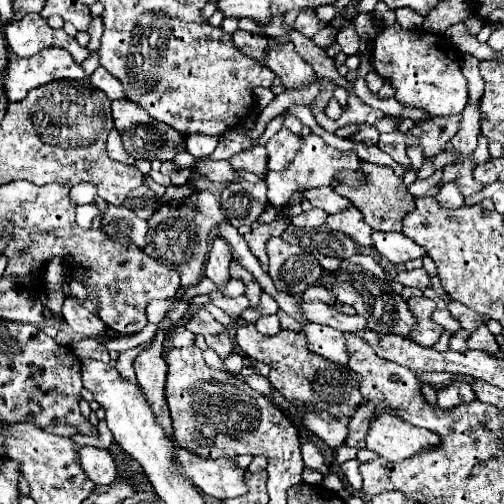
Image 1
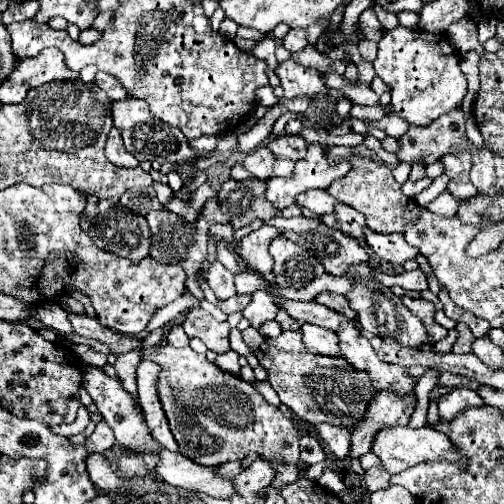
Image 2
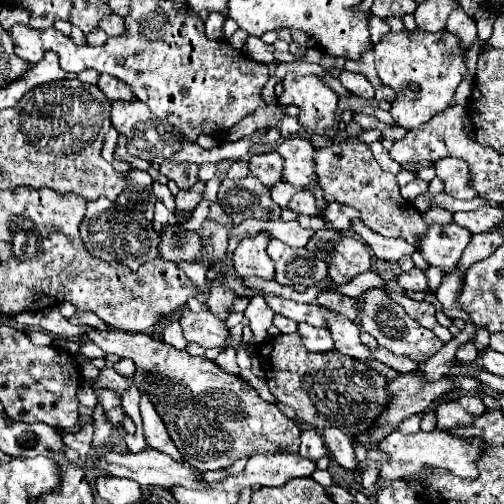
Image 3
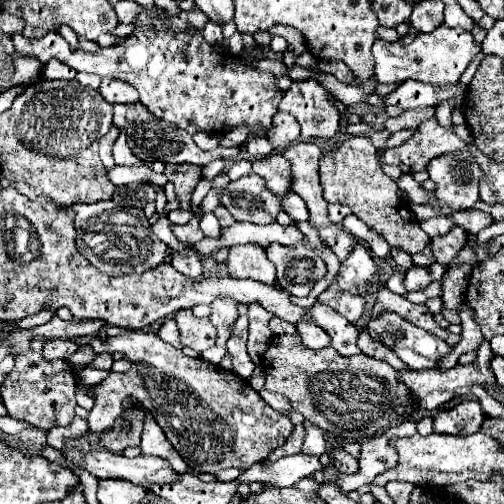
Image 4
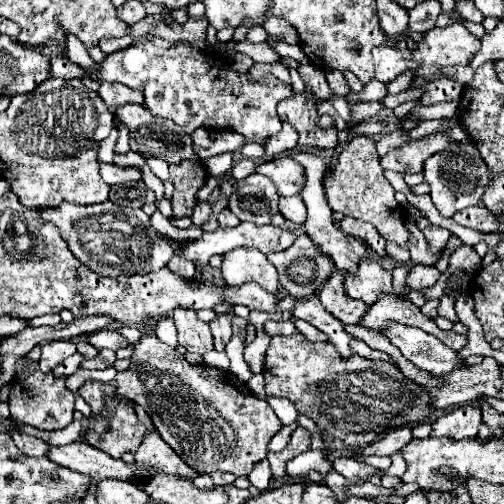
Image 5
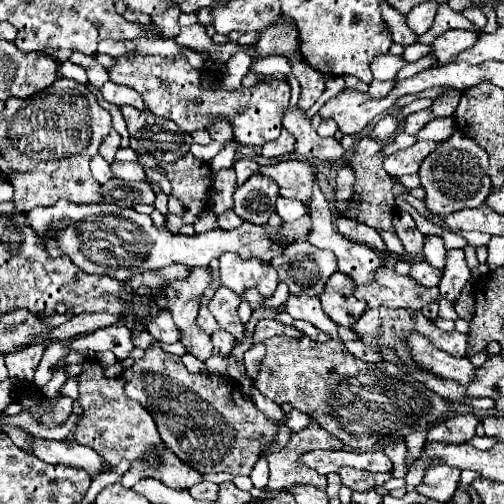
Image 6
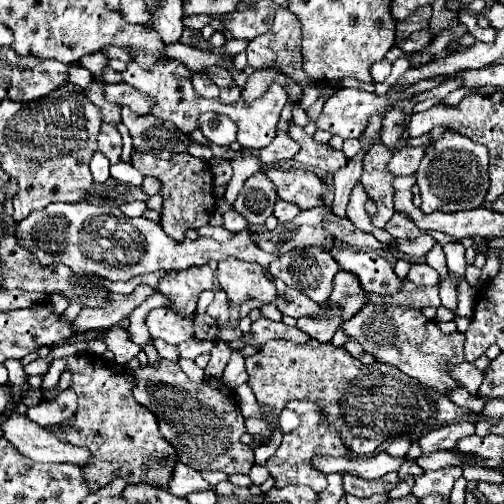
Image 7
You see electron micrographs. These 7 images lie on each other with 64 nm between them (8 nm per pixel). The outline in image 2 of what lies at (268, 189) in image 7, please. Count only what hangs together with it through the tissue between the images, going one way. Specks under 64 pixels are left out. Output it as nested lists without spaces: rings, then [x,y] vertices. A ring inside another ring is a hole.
[[[248,178],[242,182],[226,180],[220,186],[218,202],[222,212],[230,216],[232,228],[242,228],[256,218],[268,220],[278,214],[276,208],[272,208],[272,204],[266,200],[264,192],[266,182],[256,178]]]

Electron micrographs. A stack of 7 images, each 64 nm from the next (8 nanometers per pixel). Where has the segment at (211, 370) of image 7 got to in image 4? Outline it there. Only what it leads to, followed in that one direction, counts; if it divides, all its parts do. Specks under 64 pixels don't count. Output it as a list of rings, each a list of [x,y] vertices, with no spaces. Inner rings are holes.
[[[222,298],[222,300],[214,300],[214,304],[210,308],[212,308],[210,322],[216,326],[216,332],[218,332],[216,346],[224,346],[226,340],[230,338],[230,326],[238,318],[236,302],[228,300],[228,298]]]

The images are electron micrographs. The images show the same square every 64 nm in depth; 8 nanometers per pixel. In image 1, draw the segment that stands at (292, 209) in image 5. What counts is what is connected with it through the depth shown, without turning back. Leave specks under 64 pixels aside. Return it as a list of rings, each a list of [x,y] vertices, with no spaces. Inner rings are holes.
[[[332,186],[306,190],[304,200],[308,200],[308,202],[310,202],[312,206],[316,206],[316,208],[322,208],[326,214],[336,214],[336,212],[342,212],[344,208],[352,206],[352,202],[350,202],[348,198],[336,194],[336,192],[332,190]]]

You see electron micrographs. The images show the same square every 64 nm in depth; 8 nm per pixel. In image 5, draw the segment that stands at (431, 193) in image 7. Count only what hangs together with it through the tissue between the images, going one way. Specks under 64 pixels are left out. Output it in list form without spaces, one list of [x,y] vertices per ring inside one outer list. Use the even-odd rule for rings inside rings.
[[[470,140],[452,142],[446,150],[430,156],[424,162],[422,174],[424,174],[424,182],[430,184],[430,198],[442,216],[452,216],[464,208],[478,206],[484,188],[488,186],[490,180],[490,170],[484,158],[480,156],[480,150]]]

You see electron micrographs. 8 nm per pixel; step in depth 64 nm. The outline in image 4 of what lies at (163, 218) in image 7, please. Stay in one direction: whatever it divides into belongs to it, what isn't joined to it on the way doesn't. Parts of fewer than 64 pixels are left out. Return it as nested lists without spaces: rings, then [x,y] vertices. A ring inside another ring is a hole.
[[[166,164],[166,178],[174,184],[180,210],[190,210],[190,196],[196,184],[202,180],[202,166],[194,164]]]

